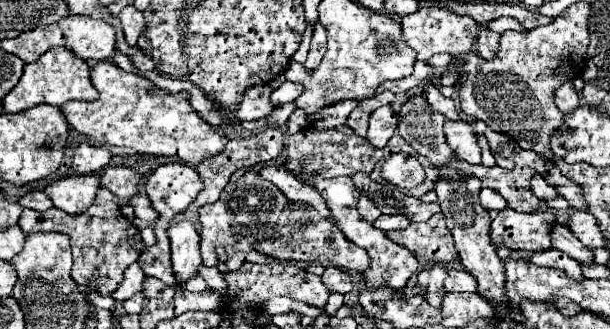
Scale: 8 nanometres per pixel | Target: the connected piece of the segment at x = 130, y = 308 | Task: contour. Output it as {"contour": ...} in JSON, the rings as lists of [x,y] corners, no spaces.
{"contour":[[[143,293],[133,295],[131,299],[123,301],[123,309],[125,309],[127,313],[139,313],[139,311],[143,309]]]}

